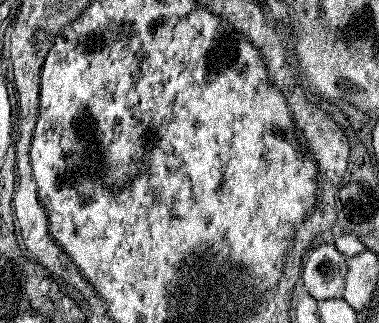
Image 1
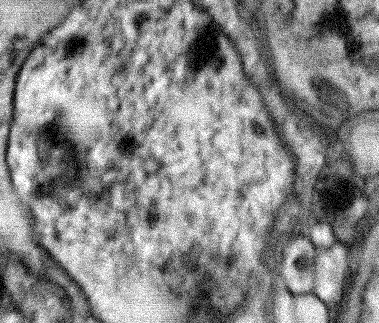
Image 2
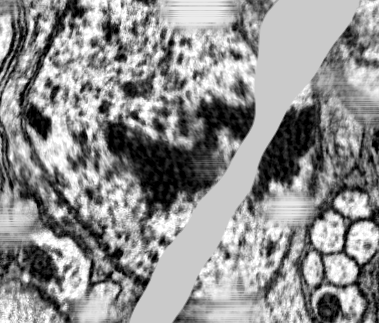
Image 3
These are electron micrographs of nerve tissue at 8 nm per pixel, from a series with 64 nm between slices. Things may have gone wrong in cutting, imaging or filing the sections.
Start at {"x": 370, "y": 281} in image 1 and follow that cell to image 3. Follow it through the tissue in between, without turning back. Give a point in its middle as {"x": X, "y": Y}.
{"x": 363, "y": 237}

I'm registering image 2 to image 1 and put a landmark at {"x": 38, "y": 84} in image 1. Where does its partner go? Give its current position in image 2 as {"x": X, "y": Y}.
{"x": 13, "y": 89}

